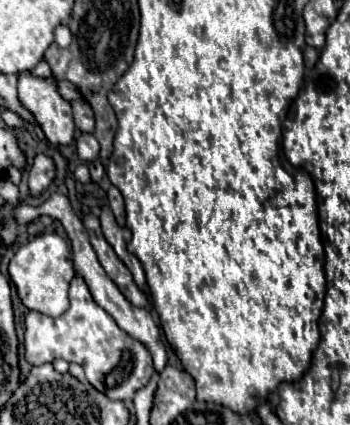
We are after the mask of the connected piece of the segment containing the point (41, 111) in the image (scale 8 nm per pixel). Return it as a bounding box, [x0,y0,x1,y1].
[18,73,74,145]

